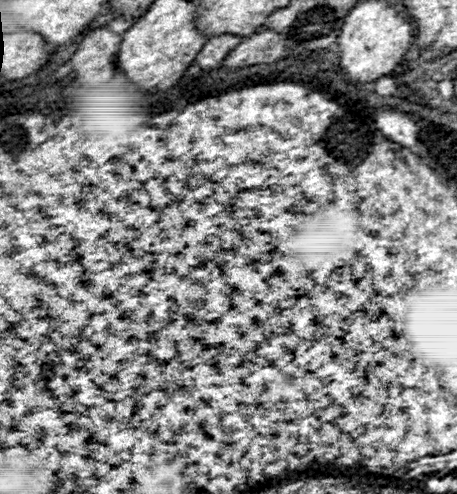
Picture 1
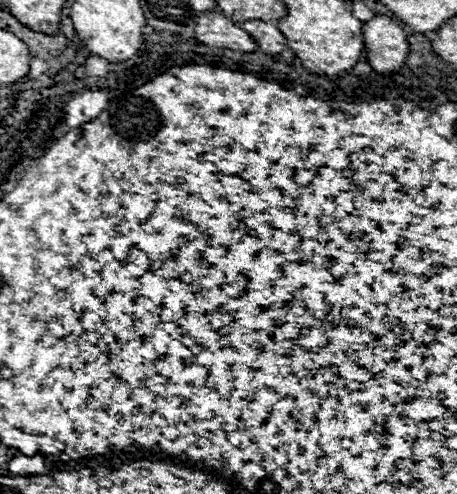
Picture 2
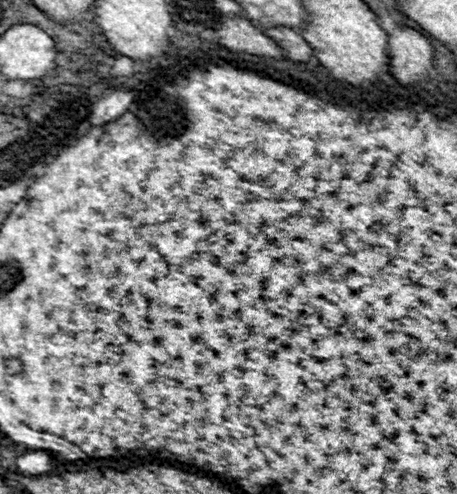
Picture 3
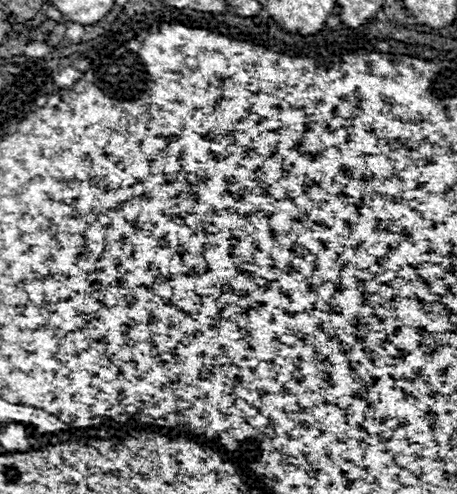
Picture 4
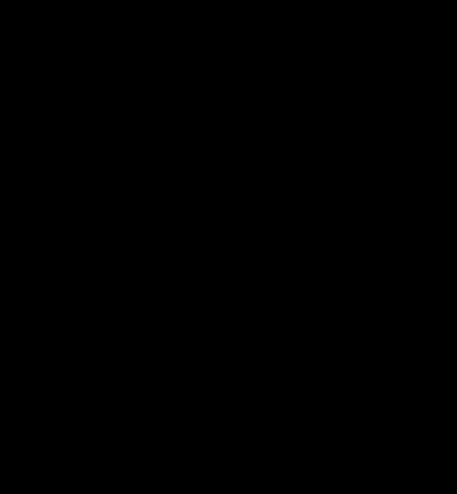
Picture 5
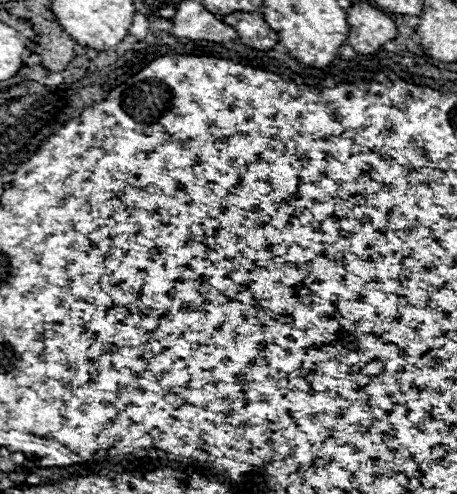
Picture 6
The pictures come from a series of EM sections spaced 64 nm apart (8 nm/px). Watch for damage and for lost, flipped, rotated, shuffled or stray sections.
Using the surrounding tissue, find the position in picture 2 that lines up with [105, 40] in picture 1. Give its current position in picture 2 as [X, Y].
[379, 30]

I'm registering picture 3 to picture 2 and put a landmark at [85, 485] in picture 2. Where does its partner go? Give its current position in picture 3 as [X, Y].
[91, 485]

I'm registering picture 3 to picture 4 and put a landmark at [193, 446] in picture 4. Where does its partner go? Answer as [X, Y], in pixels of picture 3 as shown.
[211, 485]

